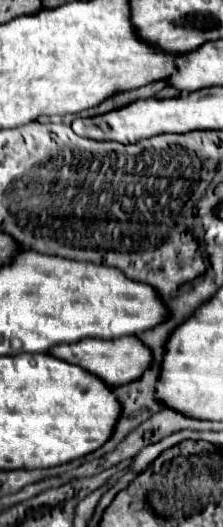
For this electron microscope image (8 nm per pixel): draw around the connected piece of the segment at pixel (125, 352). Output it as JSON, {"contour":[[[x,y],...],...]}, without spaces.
{"contour":[[[120,337],[120,341],[100,341],[100,339],[84,339],[80,345],[60,345],[52,349],[54,357],[62,357],[64,361],[72,361],[74,365],[80,365],[88,369],[90,373],[96,373],[100,379],[104,379],[108,385],[126,385],[136,379],[140,379],[152,365],[152,351],[148,345],[144,345],[138,337]]]}

